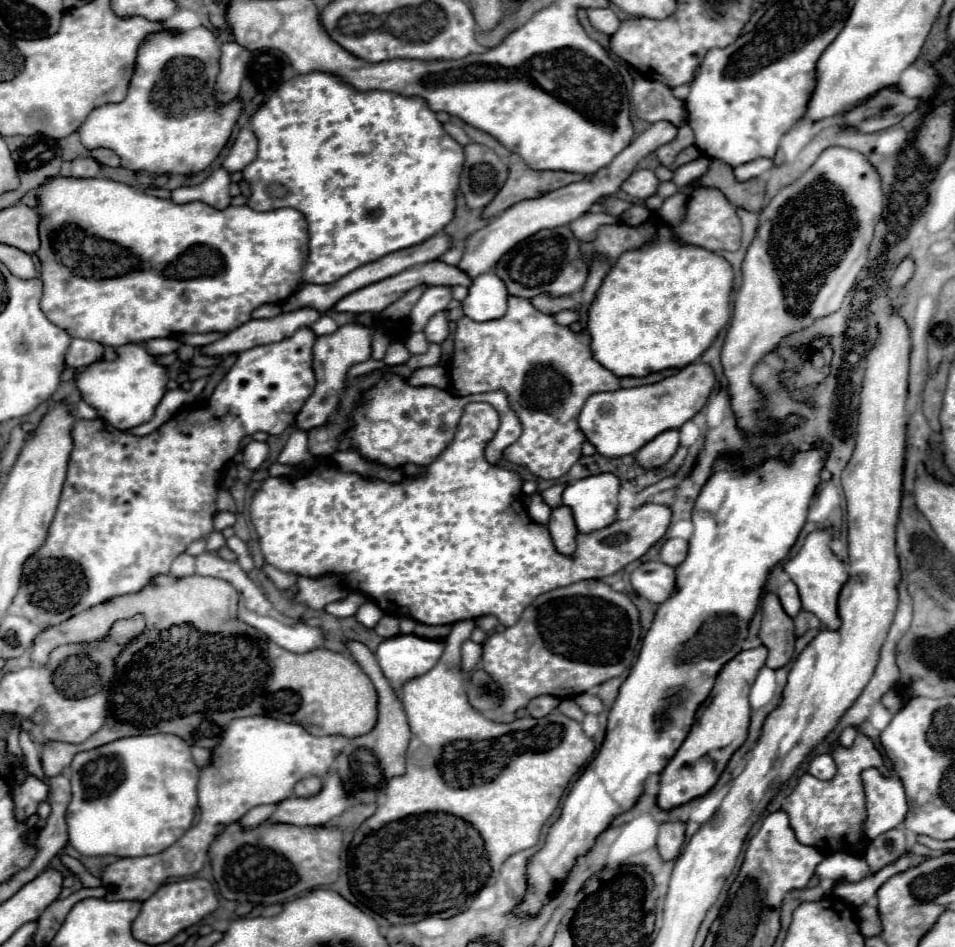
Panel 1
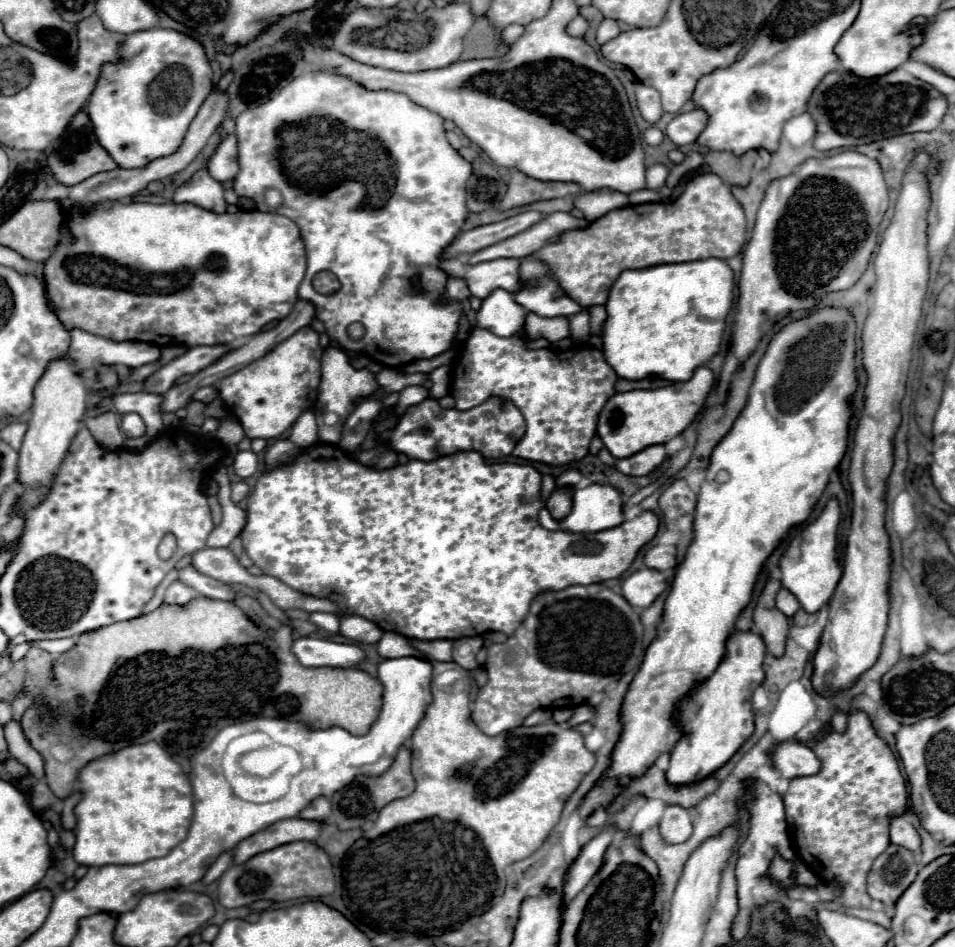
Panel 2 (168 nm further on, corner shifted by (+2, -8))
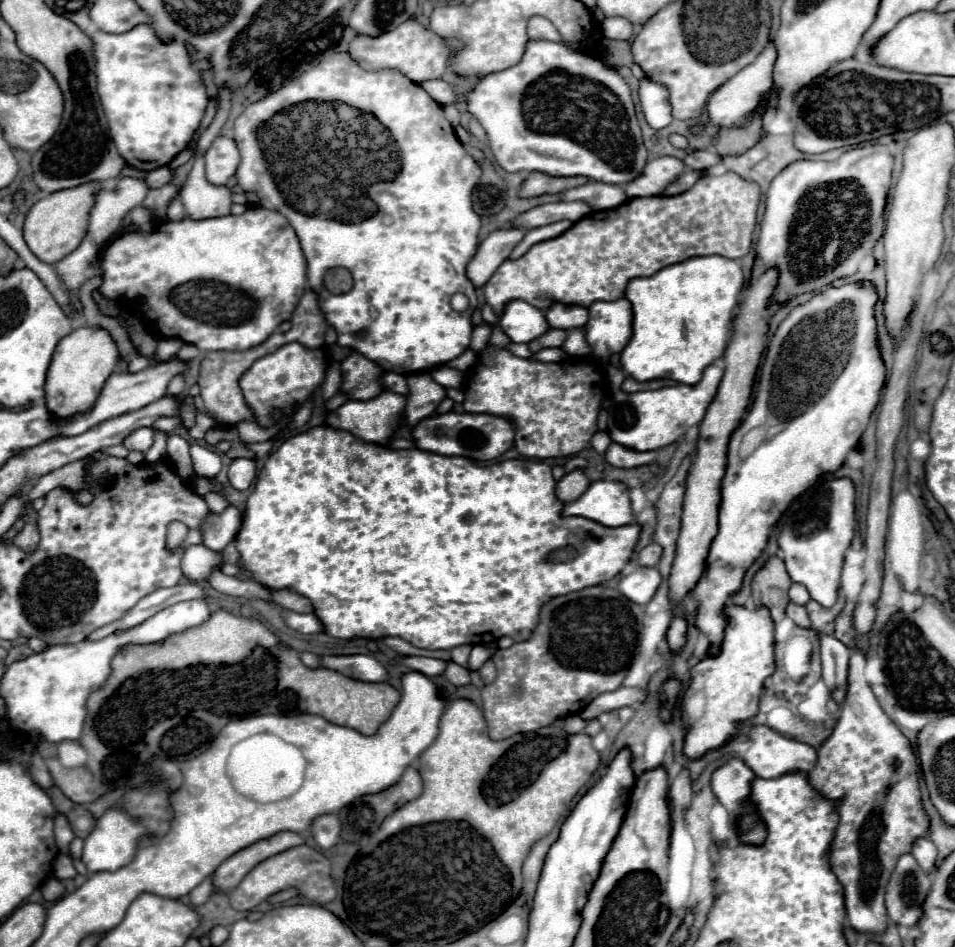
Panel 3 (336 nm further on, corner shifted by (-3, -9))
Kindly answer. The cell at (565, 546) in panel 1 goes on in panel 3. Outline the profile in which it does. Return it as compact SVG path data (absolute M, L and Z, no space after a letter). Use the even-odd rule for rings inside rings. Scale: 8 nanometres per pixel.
M577 468L557 482L557 496L563 502L573 502L577 500L577 496L581 496L581 492L585 492L585 488L589 488L589 484L591 480L587 478L585 470Z

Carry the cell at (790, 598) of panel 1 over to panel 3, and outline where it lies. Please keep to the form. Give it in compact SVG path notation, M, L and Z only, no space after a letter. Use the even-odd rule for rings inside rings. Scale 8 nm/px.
M793 584L791 588L789 588L789 598L791 598L791 602L795 602L795 604L807 604L809 602L809 592L807 592L807 588L803 586L803 584Z

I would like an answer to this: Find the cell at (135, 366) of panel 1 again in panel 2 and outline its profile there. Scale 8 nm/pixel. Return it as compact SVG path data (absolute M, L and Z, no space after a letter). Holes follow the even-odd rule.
M124 413L122 415L122 431L128 437L140 437L140 435L144 435L146 427L144 427L142 417L136 415L136 413Z

